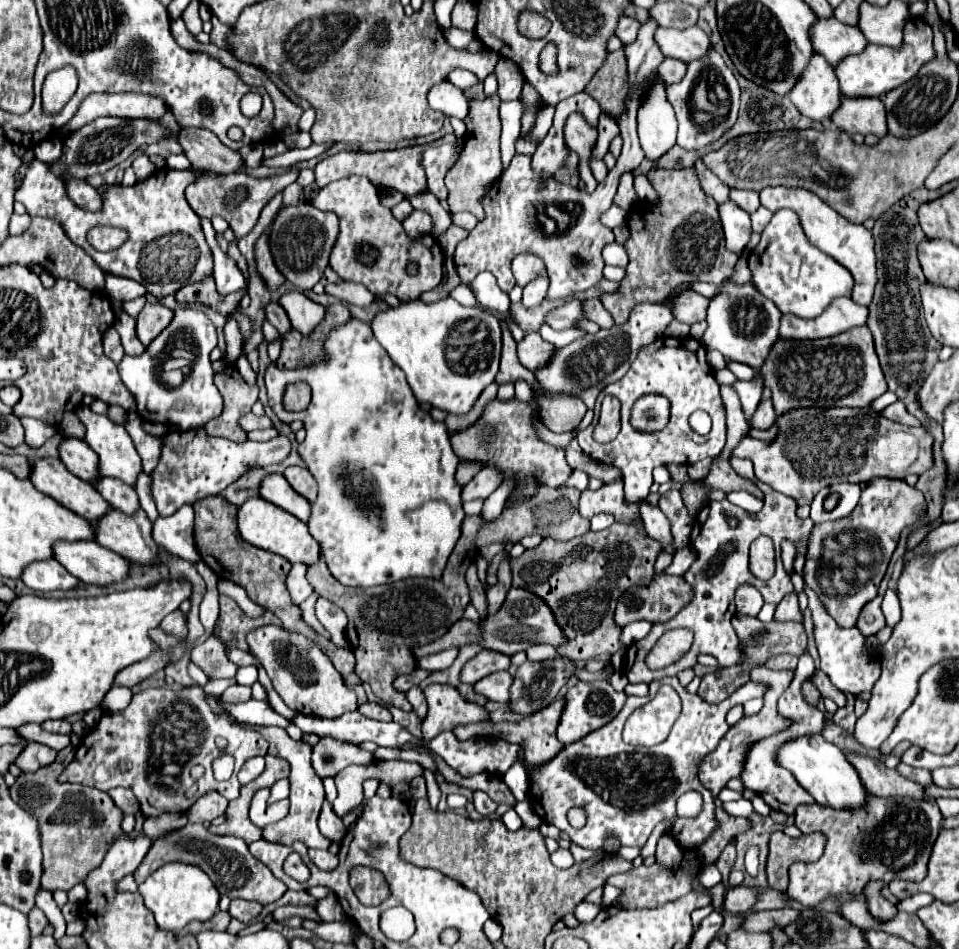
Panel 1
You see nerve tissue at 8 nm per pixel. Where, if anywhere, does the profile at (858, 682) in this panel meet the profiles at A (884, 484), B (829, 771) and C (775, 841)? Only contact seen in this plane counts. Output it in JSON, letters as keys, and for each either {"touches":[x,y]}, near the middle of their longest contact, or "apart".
{"A":{"touches":[826,610]},"B":"apart","C":"apart"}

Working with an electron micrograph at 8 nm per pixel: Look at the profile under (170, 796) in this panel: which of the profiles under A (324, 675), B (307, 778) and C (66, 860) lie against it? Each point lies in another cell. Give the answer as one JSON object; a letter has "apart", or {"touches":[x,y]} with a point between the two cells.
{"A":"apart","B":{"touches":[263,736]},"C":{"touches":[80,783]}}

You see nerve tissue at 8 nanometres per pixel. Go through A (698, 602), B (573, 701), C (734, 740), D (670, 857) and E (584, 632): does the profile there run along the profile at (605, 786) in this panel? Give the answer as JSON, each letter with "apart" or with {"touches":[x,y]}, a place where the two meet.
{"A":{"touches":[661,677]},"B":{"touches":[599,727]},"C":{"touches":[705,758]},"D":{"touches":[677,842]},"E":"apart"}

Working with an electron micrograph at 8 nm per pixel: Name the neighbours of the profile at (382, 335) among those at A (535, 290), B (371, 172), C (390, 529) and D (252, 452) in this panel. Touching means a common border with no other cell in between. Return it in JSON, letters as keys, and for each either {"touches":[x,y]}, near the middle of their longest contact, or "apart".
{"A":"apart","B":"apart","C":{"touches":[394,363]},"D":"apart"}

